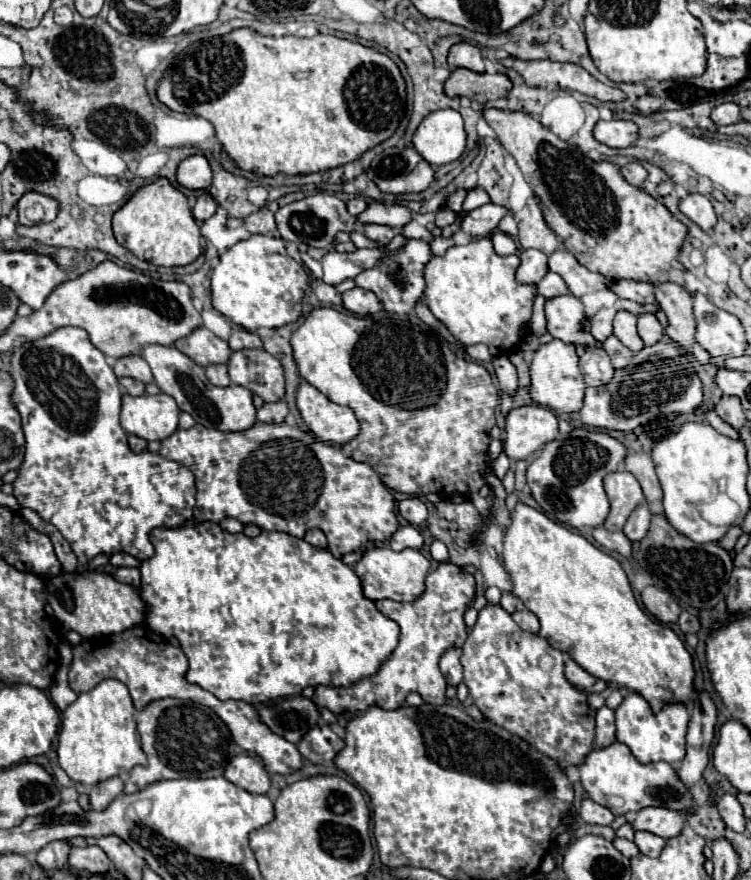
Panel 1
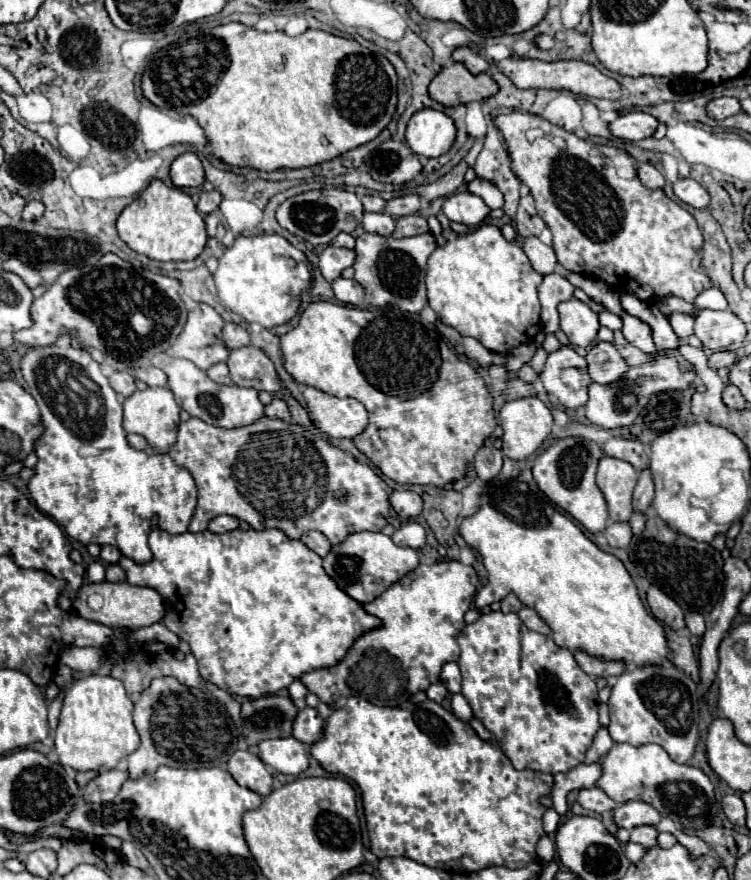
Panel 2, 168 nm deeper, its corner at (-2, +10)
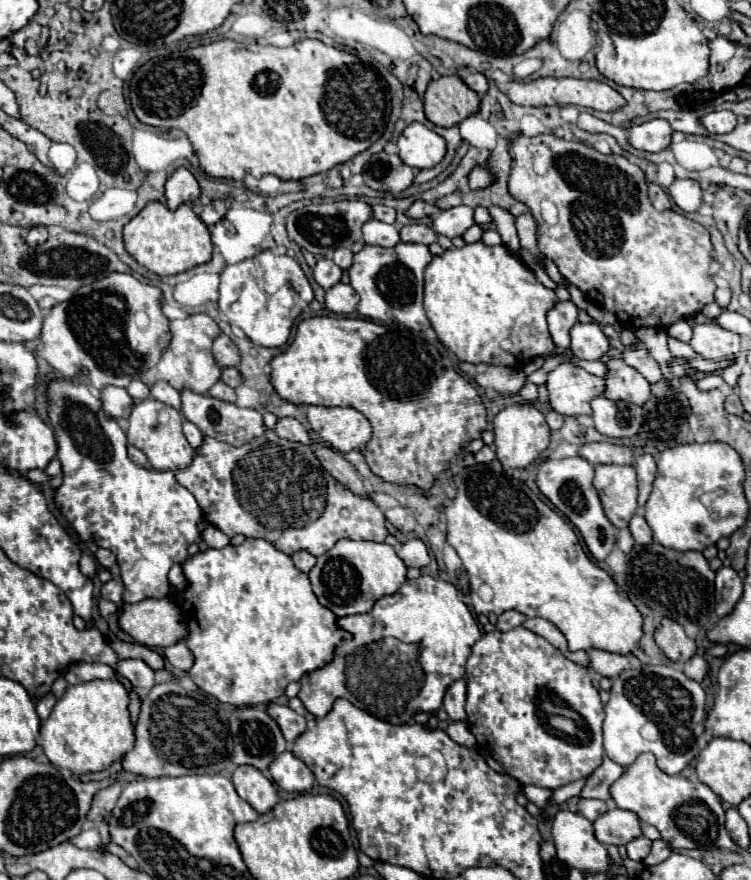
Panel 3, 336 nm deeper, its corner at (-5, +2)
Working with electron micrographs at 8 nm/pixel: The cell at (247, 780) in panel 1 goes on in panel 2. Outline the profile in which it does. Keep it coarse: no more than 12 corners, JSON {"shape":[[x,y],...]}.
{"shape":[[236,751],[228,773],[262,797],[272,791],[272,773],[258,755]]}

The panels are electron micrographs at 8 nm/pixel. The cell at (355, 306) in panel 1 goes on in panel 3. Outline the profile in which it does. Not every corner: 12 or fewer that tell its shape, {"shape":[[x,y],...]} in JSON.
{"shape":[[351,285],[325,291],[325,307],[337,315],[355,311],[359,299]]}

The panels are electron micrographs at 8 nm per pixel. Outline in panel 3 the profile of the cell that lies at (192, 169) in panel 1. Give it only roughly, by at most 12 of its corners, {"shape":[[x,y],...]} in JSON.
{"shape":[[185,167],[165,183],[165,199],[171,211],[193,203],[201,191]]}

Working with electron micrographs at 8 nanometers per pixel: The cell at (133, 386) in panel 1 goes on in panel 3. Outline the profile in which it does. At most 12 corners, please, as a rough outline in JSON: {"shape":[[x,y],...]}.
{"shape":[[105,387],[101,405],[107,417],[127,419],[133,399],[121,387]]}

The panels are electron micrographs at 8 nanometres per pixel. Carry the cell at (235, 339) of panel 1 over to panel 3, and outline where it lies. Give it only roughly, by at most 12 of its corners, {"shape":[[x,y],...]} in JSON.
{"shape":[[227,335],[213,343],[213,359],[221,367],[237,367],[239,351]]}

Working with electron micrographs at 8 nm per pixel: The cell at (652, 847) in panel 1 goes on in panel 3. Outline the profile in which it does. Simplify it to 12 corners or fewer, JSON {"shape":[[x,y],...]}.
{"shape":[[637,837],[627,843],[627,857],[643,861],[651,841]]}

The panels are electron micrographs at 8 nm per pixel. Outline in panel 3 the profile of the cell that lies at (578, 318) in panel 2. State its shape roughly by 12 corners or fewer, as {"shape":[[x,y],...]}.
{"shape":[[595,323],[571,329],[571,351],[579,359],[601,359],[609,341]]}

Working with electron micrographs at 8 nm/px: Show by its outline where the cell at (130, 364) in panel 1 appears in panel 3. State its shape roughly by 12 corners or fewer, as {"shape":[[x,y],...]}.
{"shape":[[165,381],[151,387],[153,399],[181,409],[179,391]]}

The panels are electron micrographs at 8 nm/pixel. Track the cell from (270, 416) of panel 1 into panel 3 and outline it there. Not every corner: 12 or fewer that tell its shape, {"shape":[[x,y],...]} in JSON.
{"shape":[[293,419],[277,421],[275,433],[289,441],[309,445],[309,433]]}

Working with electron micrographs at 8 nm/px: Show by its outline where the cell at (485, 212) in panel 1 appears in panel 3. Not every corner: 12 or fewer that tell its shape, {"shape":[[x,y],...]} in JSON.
{"shape":[[467,205],[435,215],[435,233],[453,239],[475,225]]}

